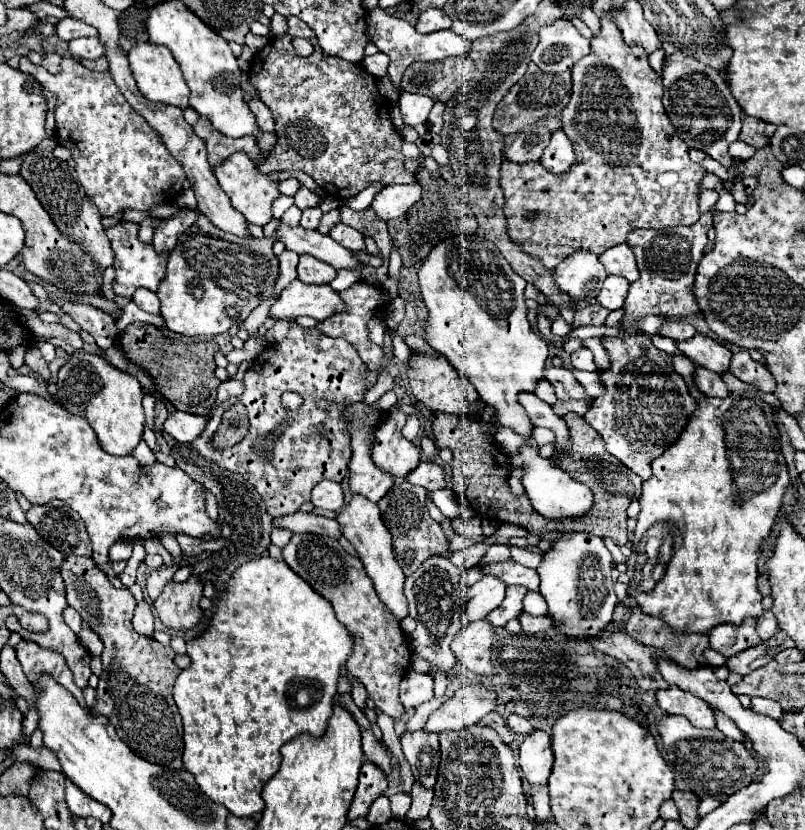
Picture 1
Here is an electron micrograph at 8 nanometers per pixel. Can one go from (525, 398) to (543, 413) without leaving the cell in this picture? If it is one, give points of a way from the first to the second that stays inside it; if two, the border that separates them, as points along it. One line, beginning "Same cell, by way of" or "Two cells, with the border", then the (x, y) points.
Same cell, by way of (535, 406)

